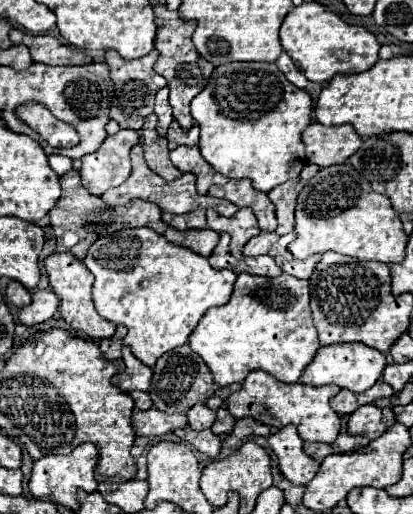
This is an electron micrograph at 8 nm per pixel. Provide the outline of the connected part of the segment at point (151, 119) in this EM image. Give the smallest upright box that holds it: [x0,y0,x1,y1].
[142,114,182,180]

